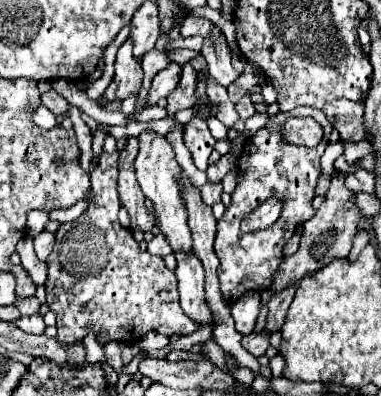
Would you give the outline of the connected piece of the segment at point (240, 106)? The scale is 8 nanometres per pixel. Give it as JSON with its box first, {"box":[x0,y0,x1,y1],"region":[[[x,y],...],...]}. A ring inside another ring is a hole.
{"box":[235,95,255,121],"region":[[[243,95],[243,97],[241,97],[241,101],[235,105],[235,109],[237,109],[237,113],[239,113],[241,121],[249,119],[249,117],[255,113],[255,107],[253,107],[253,101],[251,101],[251,97],[249,97],[249,95]]]}

